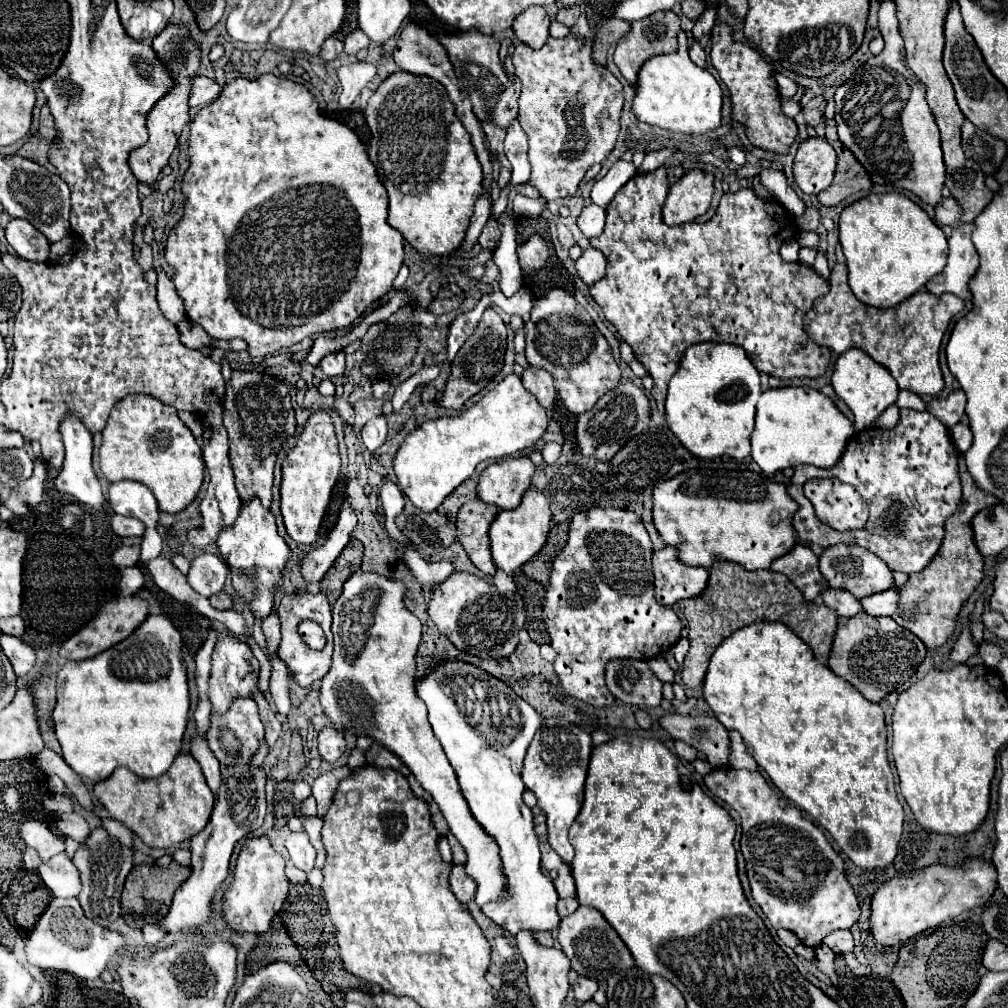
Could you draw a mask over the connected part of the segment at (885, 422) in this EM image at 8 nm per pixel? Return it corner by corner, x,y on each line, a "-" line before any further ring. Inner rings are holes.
892,404
892,406
888,406
888,408
878,416
876,426
878,426
878,428
894,428
896,422
898,422
898,406

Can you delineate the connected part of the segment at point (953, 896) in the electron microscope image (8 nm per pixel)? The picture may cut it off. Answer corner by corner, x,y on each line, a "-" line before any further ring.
972,856
964,860
964,864
956,864
956,866
932,864
928,868
904,876
896,876
884,882
872,898
874,906
872,906
870,924
872,924
874,940
882,946
896,946
900,942
906,942
922,934
924,930
936,928
938,924
970,908
984,906
994,890
996,890
996,870
986,858
980,856

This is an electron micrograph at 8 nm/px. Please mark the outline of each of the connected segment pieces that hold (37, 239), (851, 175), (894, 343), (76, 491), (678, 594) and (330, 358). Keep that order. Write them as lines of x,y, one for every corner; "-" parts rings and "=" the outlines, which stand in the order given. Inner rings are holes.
10,220
6,226
6,240
16,254
30,262
46,262
50,242
28,220
=
826,120
824,138
836,150
838,166
836,166
836,174
834,174
834,180
832,180
830,188
816,196
818,204
820,206
836,206
844,198
848,198
850,194
856,194
860,190
870,190
872,182
870,182
866,170
860,166
860,162
856,162
854,154
848,148
844,148
844,144
838,140
834,120
=
836,264
830,274
830,292
816,300
812,310
804,316
804,332
820,346
838,354
850,348
862,348
872,360
890,370
900,388
918,396
936,396
944,390
944,378
938,364
938,352
944,332
954,314
964,308
956,296
932,296
926,290
916,292
896,308
876,310
862,304
846,282
846,264
=
68,416
68,420
62,422
60,426
62,430
62,438
64,438
64,446
66,446
66,458
64,458
64,464
62,464
62,470
56,478
56,490
68,494
68,496
74,496
78,502
94,508
94,510
100,510
100,512
106,512
104,508
104,494
102,494
102,486
92,470
92,434
88,432
88,428
74,416
=
662,548
660,552
654,552
652,564
656,600
660,604
672,606
678,600
700,596
700,590
704,590
708,584
708,570
678,562
676,548
=
334,352
334,354
324,356
320,360
318,368
326,376
340,376
340,374
344,374
344,370
346,370
346,356
344,356
344,352

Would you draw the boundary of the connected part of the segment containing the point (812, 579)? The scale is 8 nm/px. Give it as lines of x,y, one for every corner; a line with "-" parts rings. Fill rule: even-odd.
796,544
788,554
774,560
770,570
786,574
806,600
814,600
824,588
828,588
828,582
818,570
816,554
804,544

